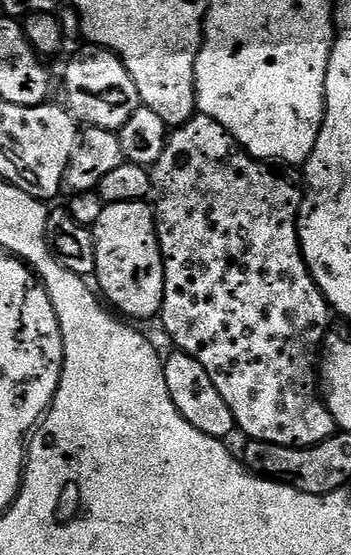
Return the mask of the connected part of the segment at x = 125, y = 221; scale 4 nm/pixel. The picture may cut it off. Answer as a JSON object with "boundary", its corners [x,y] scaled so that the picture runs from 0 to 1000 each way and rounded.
{"boundary":[[[416,362],[293,368],[285,395],[274,395],[262,411],[268,414],[268,436],[274,438],[268,499],[274,508],[279,506],[282,515],[276,514],[276,519],[285,523],[288,533],[350,573],[379,575],[385,580],[405,578],[413,571],[447,573],[459,566],[467,546],[467,474],[450,436],[450,409],[439,396],[436,375]]]}

